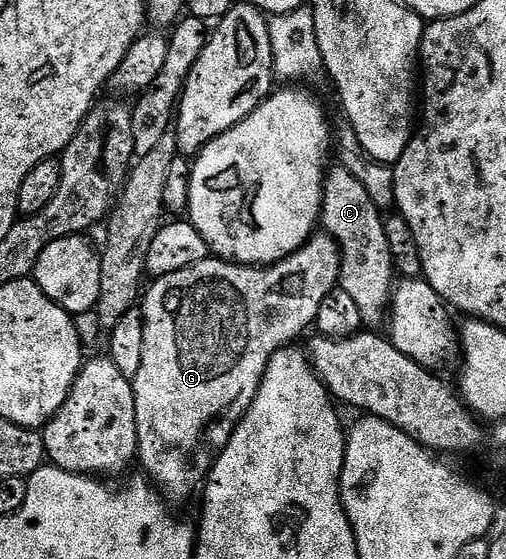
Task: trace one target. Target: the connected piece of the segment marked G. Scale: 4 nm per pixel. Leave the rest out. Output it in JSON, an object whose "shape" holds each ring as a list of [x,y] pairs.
{"shape":[[[308,242],[284,260],[266,266],[208,258],[190,264],[185,270],[158,277],[148,292],[146,289],[141,300],[145,347],[141,370],[137,370],[133,381],[139,443],[137,460],[155,475],[154,483],[160,489],[168,488],[175,496],[186,494],[191,484],[186,472],[187,455],[198,446],[199,435],[242,396],[247,402],[255,397],[273,354],[294,345],[295,339],[314,325],[325,294],[338,285],[339,265],[338,259],[319,260],[318,246]]]}

